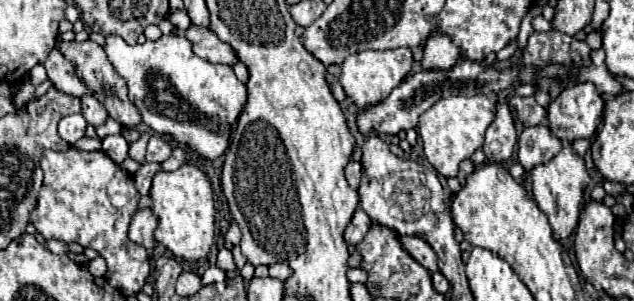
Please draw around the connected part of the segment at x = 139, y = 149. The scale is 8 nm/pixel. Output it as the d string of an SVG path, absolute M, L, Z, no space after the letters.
M143 133L142 136L140 136L140 140L138 140L138 142L130 144L130 150L128 150L128 156L144 164L144 156L146 156L146 142L148 142L149 138L150 135Z

